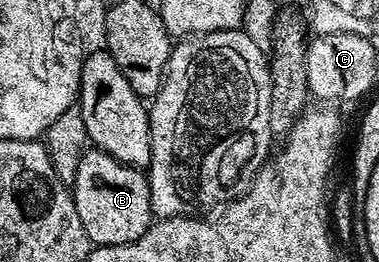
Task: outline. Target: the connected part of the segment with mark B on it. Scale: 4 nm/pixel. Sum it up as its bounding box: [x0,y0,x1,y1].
[72,148,152,246]

